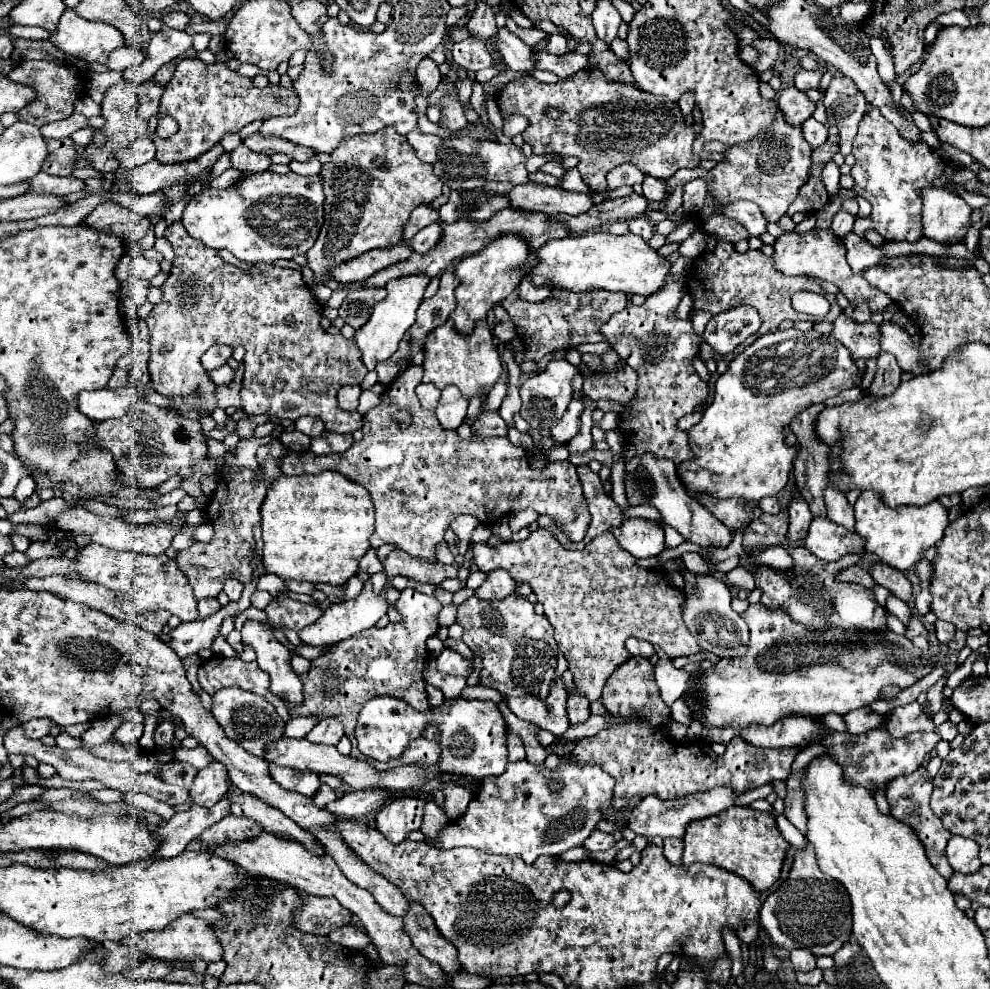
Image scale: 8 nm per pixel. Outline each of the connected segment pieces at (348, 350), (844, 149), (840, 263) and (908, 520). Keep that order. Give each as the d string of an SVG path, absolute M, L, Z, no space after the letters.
M179 221L165 229L165 239L171 243L175 259L165 283L161 285L163 299L153 305L153 311L145 317L151 331L149 371L157 393L173 397L175 409L181 415L191 415L191 419L201 421L203 415L211 415L215 409L215 385L207 379L207 371L199 361L201 355L215 343L225 343L229 347L243 345L245 377L240 391L240 408L247 415L277 416L291 421L303 415L313 415L323 419L327 431L331 433L351 433L361 429L363 417L359 413L347 413L337 405L337 391L343 385L359 383L367 375L361 351L353 339L329 335L321 329L321 305L301 279L299 271L273 267L269 263L255 263L255 273L243 271L225 263L215 249L199 243L199 239L191 239Z
M837 75L827 93L825 93L825 113L829 125L835 125L839 129L841 137L841 155L849 155L857 131L857 123L865 115L867 101L863 99L863 93L851 83L851 79L845 79Z
M813 229L809 233L783 233L775 243L773 243L773 265L777 271L781 271L783 275L809 275L809 277L819 277L825 281L831 281L839 287L839 291L849 299L851 305L859 305L859 303L867 303L871 311L883 311L891 299L871 287L863 275L853 275L851 267L845 259L845 247L839 243L839 237L831 231L831 229Z
M863 491L855 503L855 533L865 537L866 551L874 553L881 562L900 571L913 567L923 557L925 549L941 541L947 525L949 511L939 501L927 503L925 507L887 507L879 499L879 493Z

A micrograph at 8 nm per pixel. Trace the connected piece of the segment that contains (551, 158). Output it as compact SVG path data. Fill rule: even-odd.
M545 153L545 157L547 157L547 163L543 163L541 167L539 167L539 171L543 171L543 173L551 173L551 175L555 175L555 177L563 177L563 173L565 173L565 169L563 169L563 165L561 165L561 155L557 155L557 153Z

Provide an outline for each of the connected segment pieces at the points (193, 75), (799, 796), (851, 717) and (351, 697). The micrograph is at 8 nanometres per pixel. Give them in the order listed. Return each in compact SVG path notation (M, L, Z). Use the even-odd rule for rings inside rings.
M185 59L177 65L171 81L161 97L159 115L171 115L179 123L179 131L167 139L155 135L155 125L159 115L149 119L149 135L157 147L157 159L161 163L181 163L191 161L209 151L227 133L237 133L245 125L257 119L269 117L289 117L295 115L299 107L299 97L293 89L281 85L255 87L251 77L243 77L239 71L231 71L221 61L203 63L201 59Z
M799 771L797 775L787 779L787 797L785 797L785 817L801 831L805 833L805 825L807 825L807 815L803 811L803 791L799 787L803 779L803 771Z
M861 707L861 709L849 711L843 719L847 723L847 731L853 735L861 735L861 733L867 733L871 729L877 729L885 721L885 717L871 711L871 707Z
M415 589L401 591L399 601L395 603L395 609L401 613L401 621L389 623L383 629L371 627L351 639L345 639L343 643L337 643L329 647L321 657L311 661L311 667L307 673L299 675L303 683L303 705L291 705L287 703L287 711L291 717L315 717L315 719L327 719L335 717L343 723L345 735L351 741L351 757L358 760L365 760L377 771L389 771L400 765L435 765L439 759L439 745L436 741L427 739L415 739L411 741L402 755L389 761L389 763L377 763L371 758L361 755L357 747L357 741L353 737L353 729L357 724L357 715L361 707L377 697L377 695L393 695L403 701L407 701L411 707L419 711L427 711L427 695L425 695L425 681L423 681L423 669L427 661L427 647L425 641L435 635L437 631L437 615L441 611L441 603L435 597L423 595Z

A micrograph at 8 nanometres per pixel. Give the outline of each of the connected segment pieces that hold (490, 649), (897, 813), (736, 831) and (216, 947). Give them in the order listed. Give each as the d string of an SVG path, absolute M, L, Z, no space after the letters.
M517 593L503 601L471 597L459 605L459 625L463 627L463 641L483 657L481 685L499 689L503 701L519 719L555 735L567 731L567 691L561 679L567 661L553 639L553 627L545 615L537 615L533 605Z
M919 767L919 771L913 771L909 775L901 775L901 777L891 779L887 783L887 789L885 789L887 801L891 805L891 815L905 821L905 823L909 823L913 827L913 831L917 833L917 837L925 845L925 851L927 851L927 857L929 857L931 865L939 871L941 877L951 879L953 871L951 871L951 865L947 863L947 857L945 857L945 847L947 847L947 841L949 841L951 833L943 827L941 819L935 817L931 807L929 807L931 791L933 791L933 779L931 779L931 775L927 773L925 767Z
M731 807L719 815L689 823L683 843L685 843L683 849L685 867L697 861L721 867L749 881L749 885L757 893L767 891L779 879L785 853L789 849L789 843L783 839L783 835L775 825L775 815L759 813L753 811L751 807Z
M183 915L179 919L175 919L175 923L171 923L171 927L163 929L163 931L149 931L149 933L139 933L133 937L125 939L127 945L133 945L135 949L139 949L143 955L153 955L159 959L181 959L181 961L193 961L193 959L203 959L207 963L211 961L219 961L223 957L223 947L215 937L213 925L197 919L193 915Z

